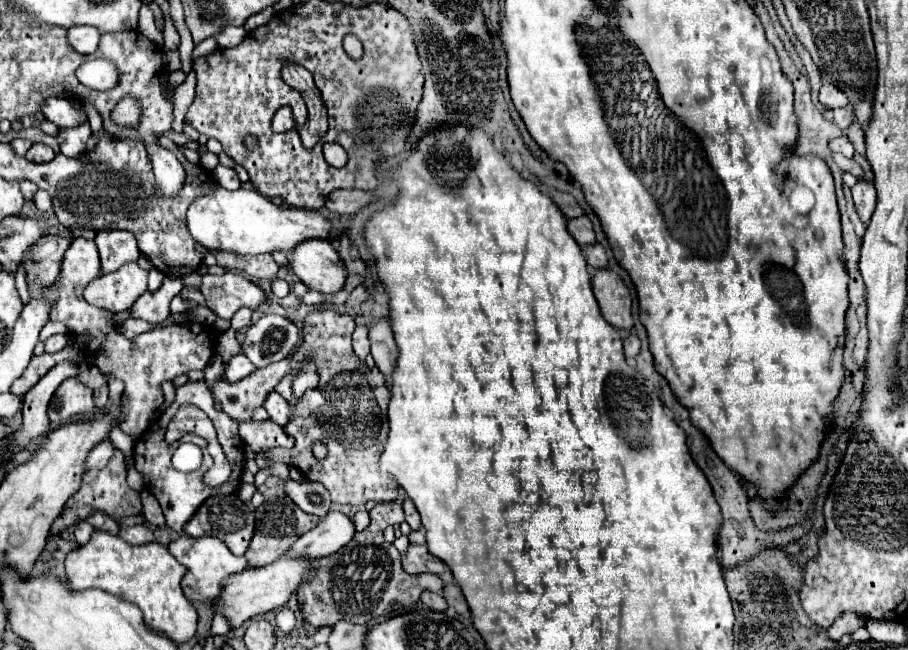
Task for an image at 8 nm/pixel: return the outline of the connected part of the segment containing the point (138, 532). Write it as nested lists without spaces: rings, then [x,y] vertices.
[[[138,524],[138,526],[122,526],[120,534],[122,540],[126,540],[128,544],[146,544],[154,540],[152,530],[146,524]]]

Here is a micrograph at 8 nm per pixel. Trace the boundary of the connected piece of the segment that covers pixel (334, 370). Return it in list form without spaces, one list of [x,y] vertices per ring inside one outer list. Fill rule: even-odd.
[[[312,310],[304,320],[302,332],[302,344],[296,348],[294,356],[312,354],[320,382],[316,388],[306,390],[302,398],[296,398],[292,390],[294,372],[284,376],[284,380],[276,386],[276,392],[292,408],[292,420],[284,426],[284,432],[292,434],[296,444],[292,448],[270,448],[266,450],[266,458],[294,466],[308,480],[320,482],[330,492],[334,504],[360,506],[366,502],[394,502],[398,498],[398,484],[390,474],[382,472],[378,464],[388,436],[386,408],[390,390],[384,382],[374,386],[370,380],[384,378],[384,374],[376,368],[368,368],[352,352],[352,316],[338,314],[334,310]],[[316,440],[328,448],[328,456],[322,460],[312,454],[312,444]]]

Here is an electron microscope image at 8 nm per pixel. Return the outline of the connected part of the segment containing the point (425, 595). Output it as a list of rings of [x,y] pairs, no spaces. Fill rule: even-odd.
[[[422,592],[420,600],[424,602],[424,606],[428,606],[428,608],[432,608],[432,610],[442,610],[442,612],[444,612],[444,610],[448,608],[444,596],[442,596],[442,594],[436,594],[436,592]]]

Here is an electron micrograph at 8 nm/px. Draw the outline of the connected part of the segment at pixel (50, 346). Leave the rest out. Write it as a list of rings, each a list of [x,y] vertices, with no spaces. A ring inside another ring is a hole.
[[[54,334],[44,344],[46,344],[46,352],[54,354],[54,352],[58,352],[58,350],[62,350],[62,348],[68,346],[68,336],[66,334]]]

